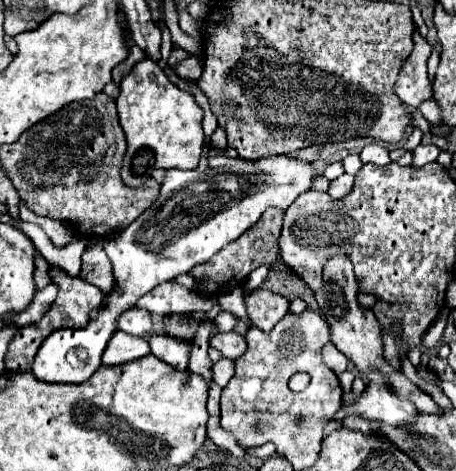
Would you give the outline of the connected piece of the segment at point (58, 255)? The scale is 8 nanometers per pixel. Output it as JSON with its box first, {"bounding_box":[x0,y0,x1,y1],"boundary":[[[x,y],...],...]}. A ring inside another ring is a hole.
{"bounding_box":[19,221,87,277],"boundary":[[[23,221],[19,223],[19,229],[31,237],[31,241],[35,243],[35,247],[41,251],[41,255],[51,267],[65,271],[69,277],[81,275],[81,255],[86,248],[87,237],[74,237],[67,247],[59,249],[49,241],[49,237],[37,225]]]}

